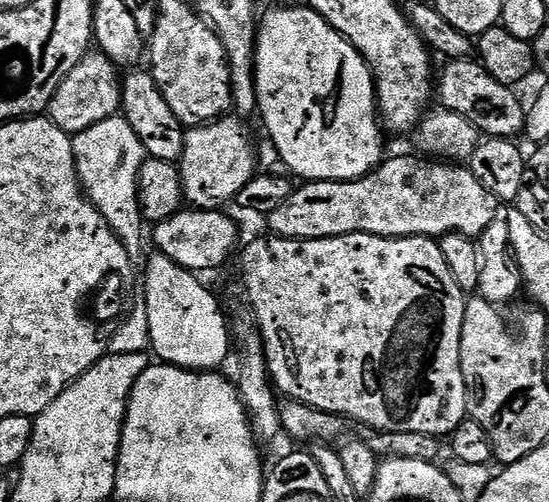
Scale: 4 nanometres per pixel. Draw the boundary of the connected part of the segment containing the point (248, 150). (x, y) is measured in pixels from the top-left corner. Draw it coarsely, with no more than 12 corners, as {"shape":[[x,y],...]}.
{"shape":[[237,116],[186,129],[179,163],[194,210],[230,202],[258,173]]}

